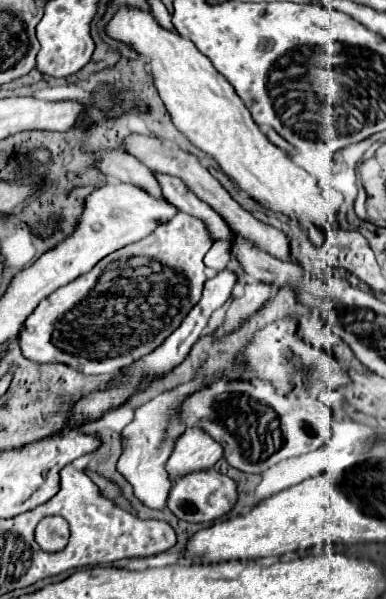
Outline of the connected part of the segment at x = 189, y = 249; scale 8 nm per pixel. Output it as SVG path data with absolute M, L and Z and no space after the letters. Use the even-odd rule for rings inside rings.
M178 213L152 235L106 255L92 271L40 301L20 333L24 357L38 363L64 363L86 375L132 365L156 349L200 301L206 281L202 257L210 247L206 223Z

